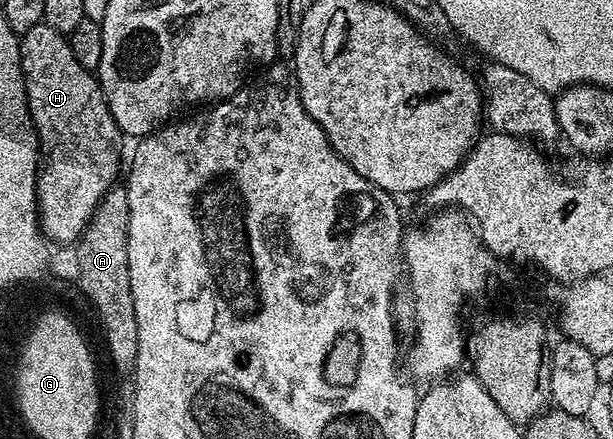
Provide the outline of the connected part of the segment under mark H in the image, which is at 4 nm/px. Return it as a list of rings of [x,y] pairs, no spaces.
[[[43,22],[23,32],[20,65],[28,112],[40,140],[42,159],[36,174],[40,230],[49,241],[71,245],[79,241],[98,202],[117,183],[116,175],[121,175],[122,133],[110,114],[99,79],[74,58],[65,33]]]

